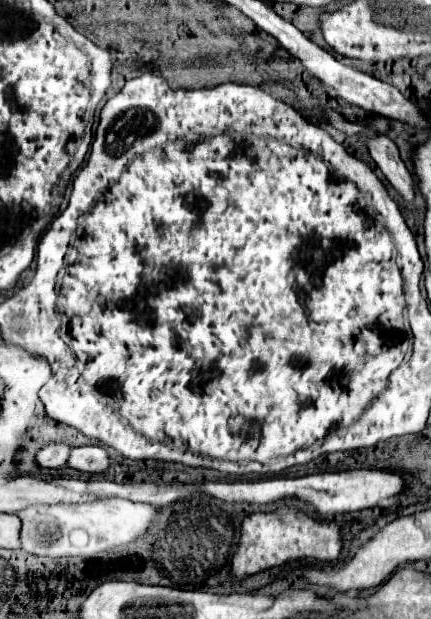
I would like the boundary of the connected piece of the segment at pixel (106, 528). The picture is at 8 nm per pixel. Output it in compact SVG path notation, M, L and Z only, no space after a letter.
M106 498L106 500L88 500L76 504L34 504L16 512L22 522L20 544L22 550L36 556L80 556L96 558L96 554L124 546L144 534L144 528L154 520L156 508L144 502L132 502L124 498Z

